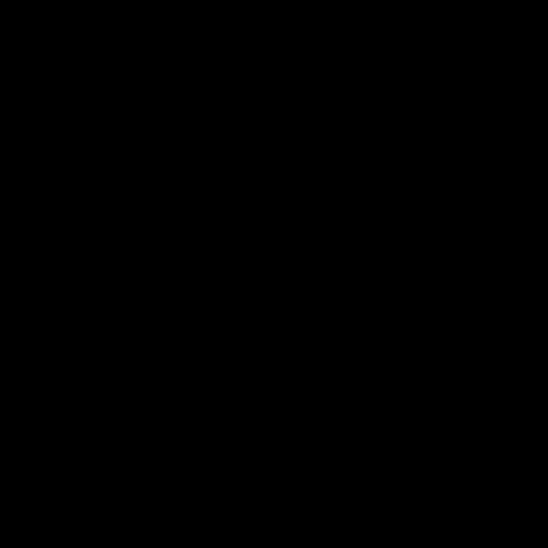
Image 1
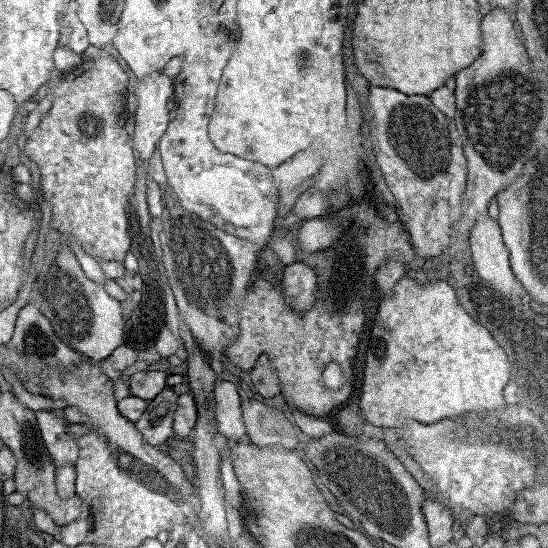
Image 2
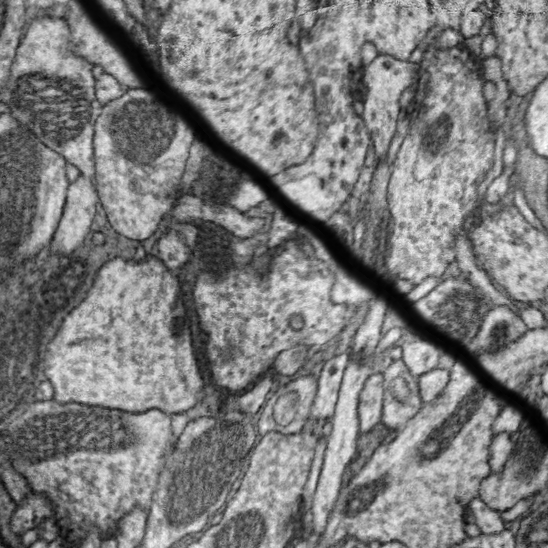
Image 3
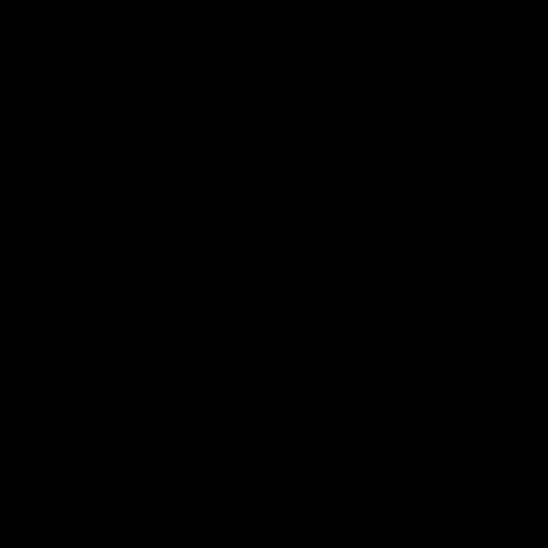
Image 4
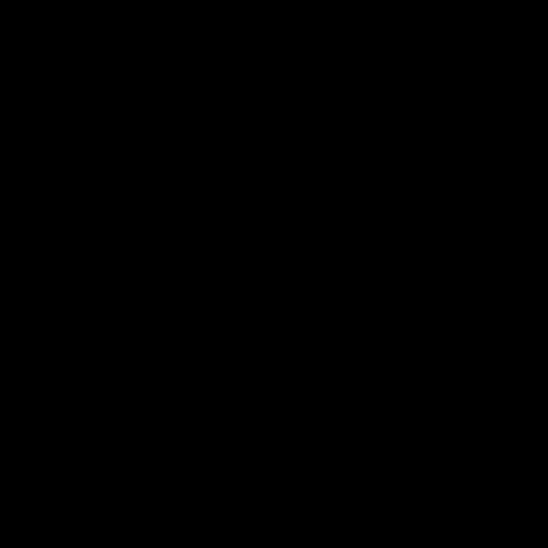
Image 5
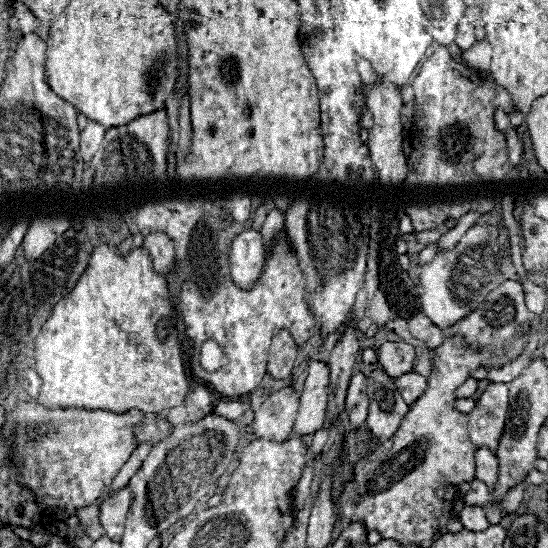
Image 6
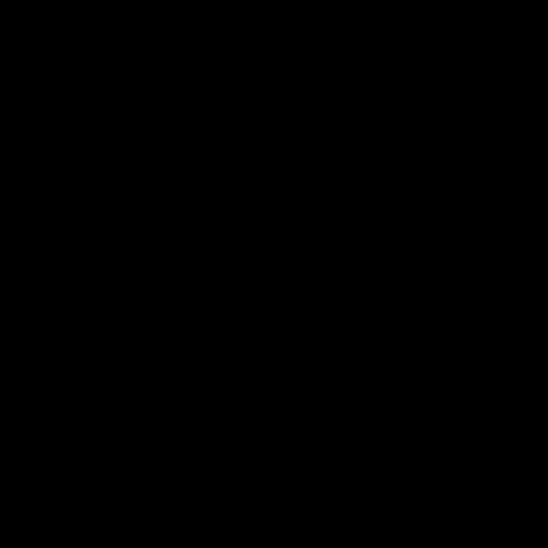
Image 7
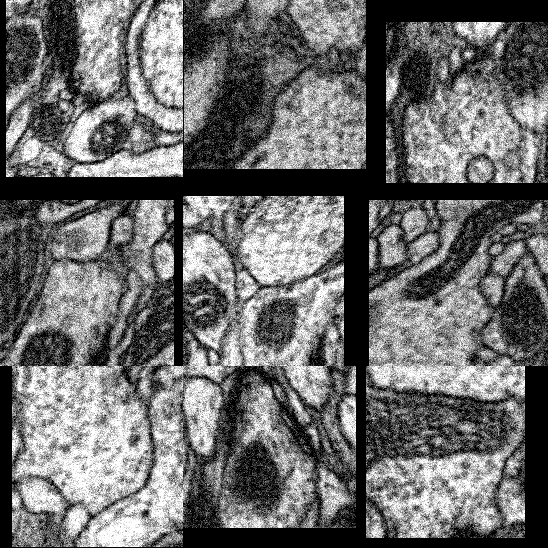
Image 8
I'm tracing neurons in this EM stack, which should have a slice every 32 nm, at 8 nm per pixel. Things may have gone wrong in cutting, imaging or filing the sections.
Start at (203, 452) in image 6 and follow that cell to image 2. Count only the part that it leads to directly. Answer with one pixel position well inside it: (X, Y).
(363, 474)

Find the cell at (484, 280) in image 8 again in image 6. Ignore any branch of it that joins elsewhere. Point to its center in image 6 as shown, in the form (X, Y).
(487, 463)

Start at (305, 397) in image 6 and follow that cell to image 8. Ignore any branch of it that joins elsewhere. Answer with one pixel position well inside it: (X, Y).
(123, 228)

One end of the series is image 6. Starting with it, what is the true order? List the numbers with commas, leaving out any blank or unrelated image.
6, 2, 3, 8

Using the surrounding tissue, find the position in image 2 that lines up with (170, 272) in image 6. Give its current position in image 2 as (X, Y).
(377, 297)

